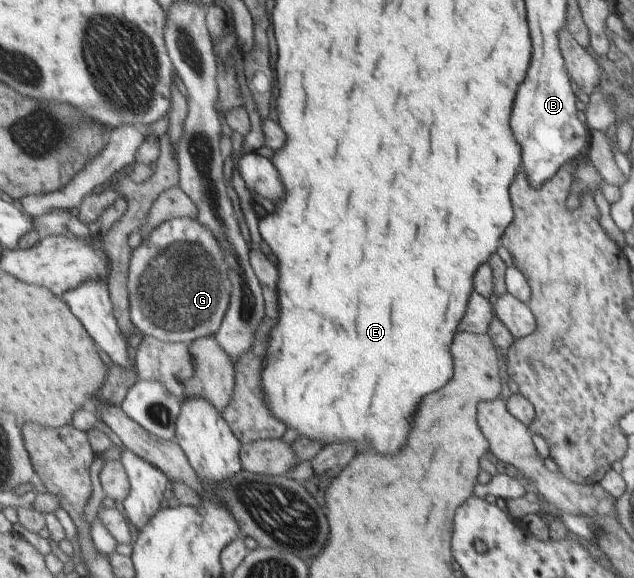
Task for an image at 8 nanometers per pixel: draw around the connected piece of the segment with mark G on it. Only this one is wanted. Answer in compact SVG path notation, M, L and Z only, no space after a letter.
M176 218L151 231L140 247L134 248L129 263L129 298L131 320L144 336L152 336L163 342L190 344L203 337L212 337L224 320L229 305L229 265L225 262L220 241L198 219Z

